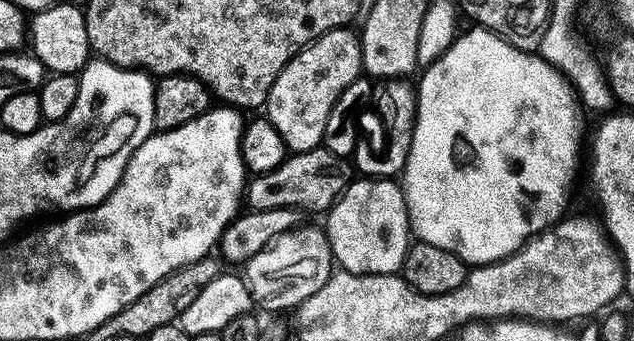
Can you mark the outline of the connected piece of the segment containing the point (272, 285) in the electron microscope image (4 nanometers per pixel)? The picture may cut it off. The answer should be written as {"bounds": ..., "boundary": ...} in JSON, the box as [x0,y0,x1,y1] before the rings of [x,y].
{"bounds":[244,225,334,313],"boundary":[[[302,225],[282,234],[264,252],[245,266],[244,280],[255,306],[261,311],[278,313],[297,310],[327,284],[334,272],[334,255],[329,234],[322,228]]]}

